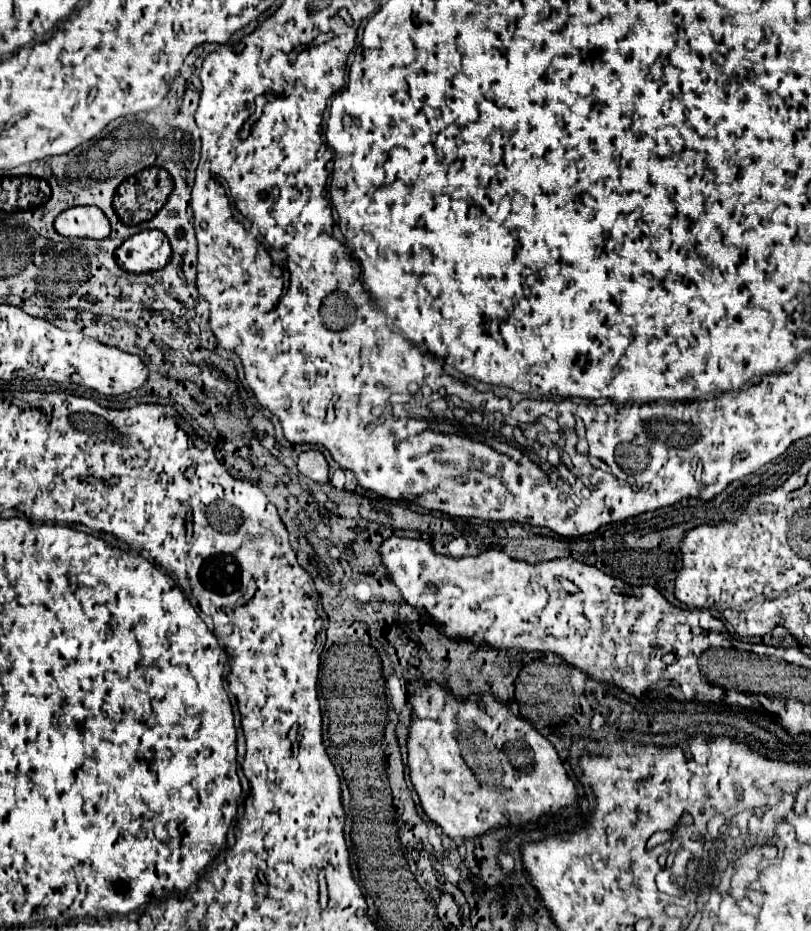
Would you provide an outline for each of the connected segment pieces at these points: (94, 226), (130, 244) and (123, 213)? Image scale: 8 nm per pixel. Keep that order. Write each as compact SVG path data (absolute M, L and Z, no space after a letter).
M74 206L64 210L56 218L54 228L58 234L68 238L94 238L94 240L104 240L112 232L108 218L96 206Z
M142 230L130 236L114 254L116 264L132 274L160 270L170 260L170 242L160 230Z
M158 166L146 168L120 184L114 196L114 210L124 224L146 222L162 210L172 190L174 184L166 170Z

